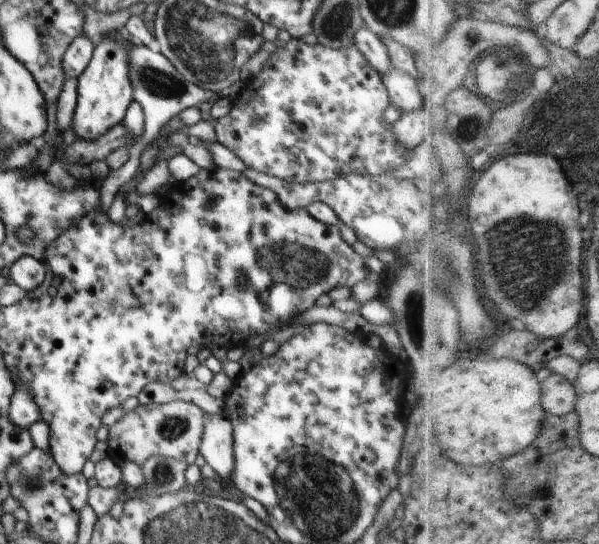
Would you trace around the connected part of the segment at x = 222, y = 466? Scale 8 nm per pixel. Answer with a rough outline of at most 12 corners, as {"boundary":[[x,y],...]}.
{"boundary":[[206,414],[199,453],[232,482],[234,438],[225,415]]}

